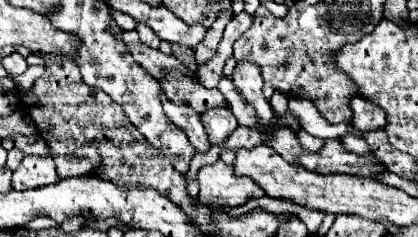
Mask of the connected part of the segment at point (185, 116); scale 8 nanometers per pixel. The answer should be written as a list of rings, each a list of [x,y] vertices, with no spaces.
[[[161,90],[159,96],[161,96],[163,110],[165,110],[167,118],[171,122],[175,122],[189,136],[189,142],[195,146],[197,152],[207,152],[211,144],[207,142],[207,134],[205,134],[205,128],[203,128],[203,124],[199,120],[199,114],[187,104],[173,104],[171,100],[167,100],[163,90]]]

